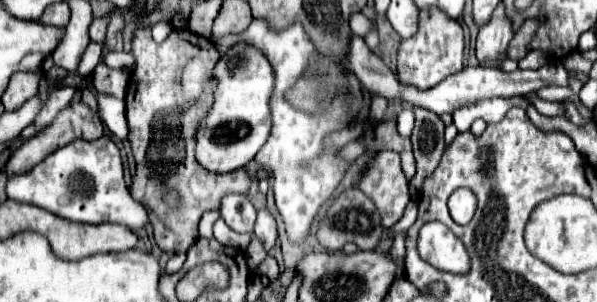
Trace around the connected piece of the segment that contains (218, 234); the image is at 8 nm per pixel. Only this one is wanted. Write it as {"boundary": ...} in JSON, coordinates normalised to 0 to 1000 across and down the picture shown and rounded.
{"boundary":[[[365,722],[362,742],[358,742],[358,788],[362,788],[369,808],[375,808],[375,815],[412,828],[415,808],[419,808],[422,775],[399,775],[399,768],[392,768],[372,722]]]}

